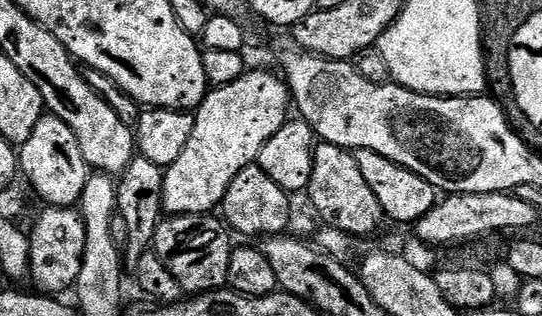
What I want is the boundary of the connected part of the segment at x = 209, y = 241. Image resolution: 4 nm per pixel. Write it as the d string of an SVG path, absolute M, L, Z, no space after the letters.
M184 213L167 216L156 227L152 252L176 275L176 283L190 295L217 291L226 285L232 233L217 216Z

